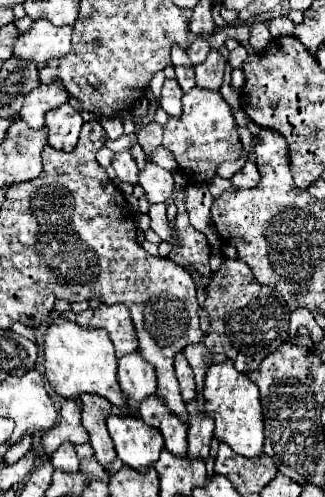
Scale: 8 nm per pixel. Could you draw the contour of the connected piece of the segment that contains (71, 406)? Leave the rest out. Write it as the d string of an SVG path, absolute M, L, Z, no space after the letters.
M80 398L66 400L62 404L60 416L56 420L56 426L50 428L42 436L42 446L44 446L44 452L46 454L52 454L64 442L72 442L72 444L84 444L84 442L88 442L90 436L88 436L86 428L82 426L80 414L82 414Z

